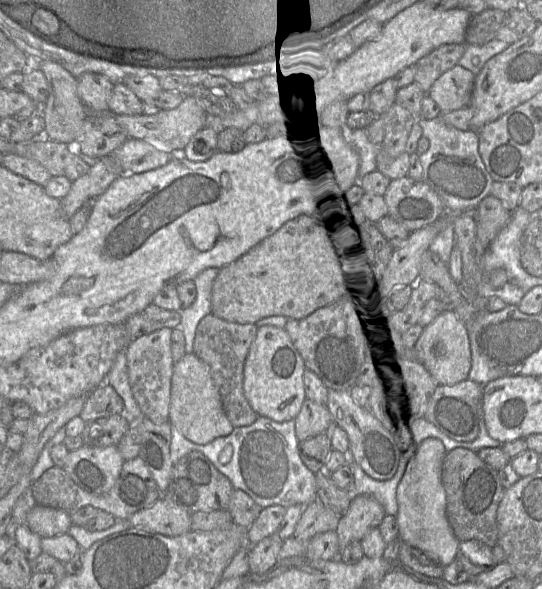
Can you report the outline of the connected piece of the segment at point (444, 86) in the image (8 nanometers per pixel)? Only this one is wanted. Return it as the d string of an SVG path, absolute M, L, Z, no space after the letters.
M458 65L444 72L426 93L439 106L441 113L469 106L475 75Z

